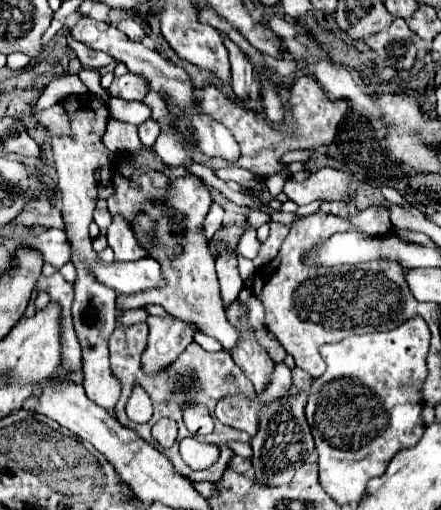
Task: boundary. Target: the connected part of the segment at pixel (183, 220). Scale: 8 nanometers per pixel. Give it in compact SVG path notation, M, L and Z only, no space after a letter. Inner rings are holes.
M156 152L152 154L130 154L122 156L118 162L118 168L114 168L112 182L116 186L114 194L108 198L108 210L110 214L122 214L128 220L134 218L136 212L146 212L150 214L156 222L158 228L152 236L138 238L138 243L148 250L149 256L160 262L163 277L166 280L164 286L158 286L156 290L144 290L140 294L130 294L130 296L118 296L116 306L118 310L128 310L128 308L140 308L144 304L160 304L168 314L174 314L186 322L196 324L204 334L214 336L226 350L232 350L241 337L239 332L228 320L226 320L225 310L220 306L220 288L218 288L218 278L214 270L214 256L208 250L208 244L204 236L200 234L204 216L208 214L208 208L212 204L212 198L208 190L204 188L202 180L196 176L184 176L184 178L170 178L170 192L156 190L152 188L148 176L134 174L132 170L126 168L126 164L136 162L138 166L146 166L152 170L158 170L160 158ZM180 244L184 248L182 256L174 256L172 248Z

